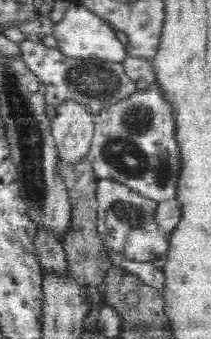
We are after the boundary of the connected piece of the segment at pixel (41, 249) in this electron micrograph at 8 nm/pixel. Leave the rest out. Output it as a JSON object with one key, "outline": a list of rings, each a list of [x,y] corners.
{"outline":[[[38,228],[32,251],[43,270],[53,270],[59,276],[68,272],[63,244],[51,230]]]}

